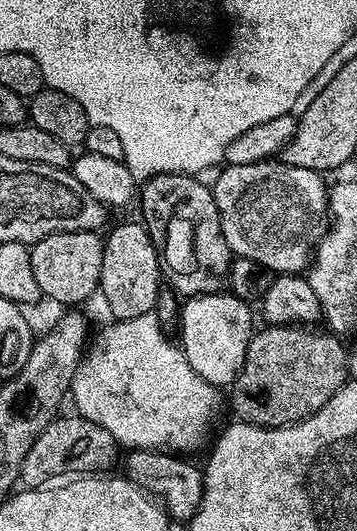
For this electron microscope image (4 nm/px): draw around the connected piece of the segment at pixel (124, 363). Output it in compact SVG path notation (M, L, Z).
M157 311L117 319L103 325L101 330L98 340L95 344L93 341L73 376L70 398L72 402L74 400L75 413L104 428L119 447L126 450L165 450L189 454L198 449L212 426L221 393L188 364L182 348L166 338L165 327Z

